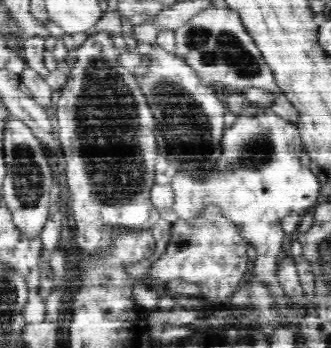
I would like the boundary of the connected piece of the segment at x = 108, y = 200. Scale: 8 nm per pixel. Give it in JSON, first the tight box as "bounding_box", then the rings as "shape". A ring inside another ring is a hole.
{"bounding_box":[54,32,173,281],"shape":[[[91,32],[89,38],[79,48],[69,51],[66,61],[71,68],[71,72],[67,76],[66,85],[60,91],[56,113],[58,117],[54,117],[54,121],[57,126],[59,148],[61,149],[62,155],[66,161],[66,169],[63,177],[66,179],[66,183],[68,184],[66,188],[68,188],[70,195],[72,195],[72,205],[69,205],[66,208],[66,217],[70,222],[74,245],[85,255],[94,256],[96,258],[110,257],[110,255],[112,255],[112,251],[114,251],[113,245],[115,244],[115,239],[119,238],[122,234],[135,234],[144,231],[151,231],[155,237],[155,244],[157,245],[155,253],[149,259],[136,261],[130,264],[123,264],[124,270],[131,278],[138,277],[138,279],[134,279],[134,281],[143,281],[141,278],[149,271],[149,266],[166,253],[168,244],[173,236],[170,231],[172,230],[172,224],[166,219],[162,219],[160,216],[160,210],[156,209],[155,205],[151,202],[151,190],[155,185],[155,177],[158,172],[156,169],[156,163],[158,156],[160,155],[157,140],[155,139],[155,118],[153,117],[152,111],[150,111],[150,107],[146,105],[146,98],[144,98],[144,94],[142,94],[142,90],[140,90],[140,86],[138,86],[138,82],[136,82],[136,76],[130,73],[128,69],[121,67],[116,61],[116,57],[118,57],[118,51],[116,46],[112,43],[109,32]]]}

